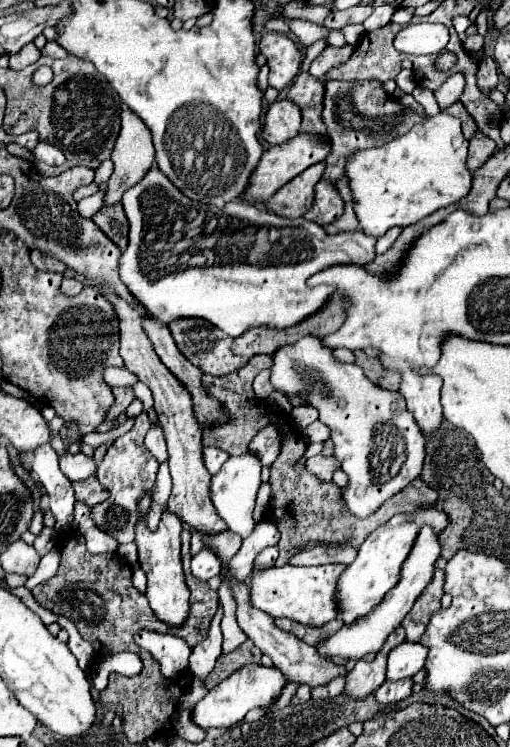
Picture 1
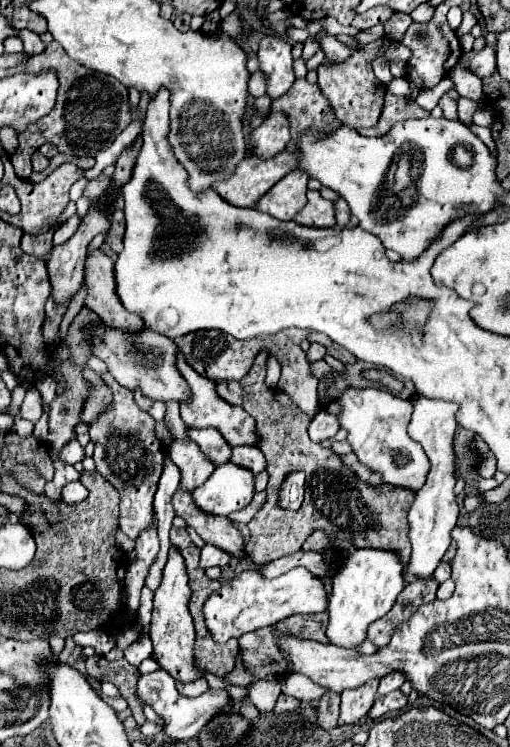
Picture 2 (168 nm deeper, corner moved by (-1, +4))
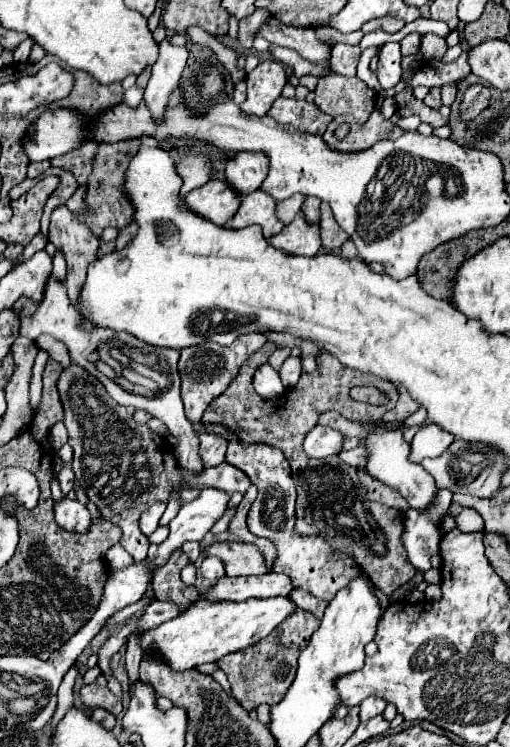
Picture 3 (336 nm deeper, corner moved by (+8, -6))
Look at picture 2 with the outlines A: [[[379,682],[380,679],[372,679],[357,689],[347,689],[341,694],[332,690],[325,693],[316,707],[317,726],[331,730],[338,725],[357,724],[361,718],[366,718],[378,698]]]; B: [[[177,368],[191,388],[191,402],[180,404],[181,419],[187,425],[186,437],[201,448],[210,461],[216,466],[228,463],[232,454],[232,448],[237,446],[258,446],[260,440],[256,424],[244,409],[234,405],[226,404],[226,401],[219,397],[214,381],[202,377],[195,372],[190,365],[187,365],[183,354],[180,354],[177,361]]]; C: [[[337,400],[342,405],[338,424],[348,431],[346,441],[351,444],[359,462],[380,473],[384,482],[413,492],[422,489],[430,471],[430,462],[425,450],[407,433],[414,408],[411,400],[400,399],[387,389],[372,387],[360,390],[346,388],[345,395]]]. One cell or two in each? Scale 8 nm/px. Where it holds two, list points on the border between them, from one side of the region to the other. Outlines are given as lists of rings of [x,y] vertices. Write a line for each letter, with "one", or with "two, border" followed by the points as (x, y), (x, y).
A: two, border (340, 694), (339, 715), (337, 719), (339, 724)
B: two, border (188, 428), (212, 426), (232, 447)
C: one

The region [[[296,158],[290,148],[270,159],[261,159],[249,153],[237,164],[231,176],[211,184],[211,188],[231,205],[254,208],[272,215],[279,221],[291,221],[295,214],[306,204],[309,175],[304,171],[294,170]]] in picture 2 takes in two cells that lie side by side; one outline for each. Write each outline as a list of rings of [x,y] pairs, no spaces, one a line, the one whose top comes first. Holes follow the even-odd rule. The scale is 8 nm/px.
[[[290,148],[270,159],[261,159],[249,153],[237,164],[231,176],[211,184],[211,188],[231,205],[254,208],[269,188],[287,173],[294,171],[296,158]]]
[[[294,170],[279,179],[269,191],[257,200],[254,209],[272,215],[279,221],[291,221],[306,204],[309,175]]]

